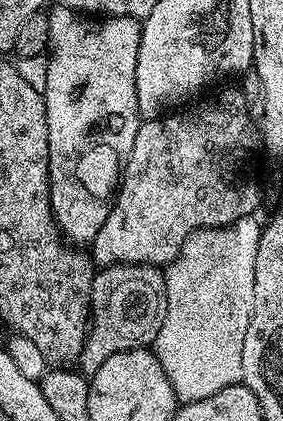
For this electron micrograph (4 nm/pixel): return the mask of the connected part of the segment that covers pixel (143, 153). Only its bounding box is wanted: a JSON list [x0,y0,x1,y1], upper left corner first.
[92,88,262,267]

